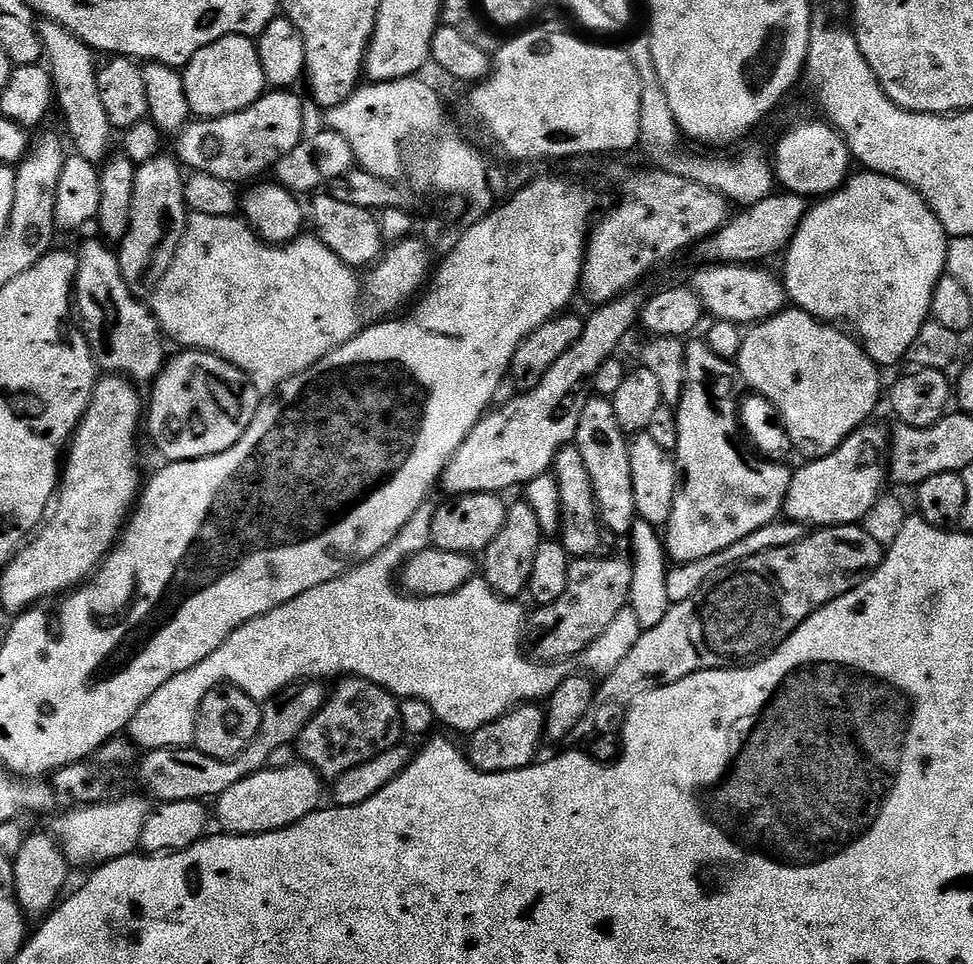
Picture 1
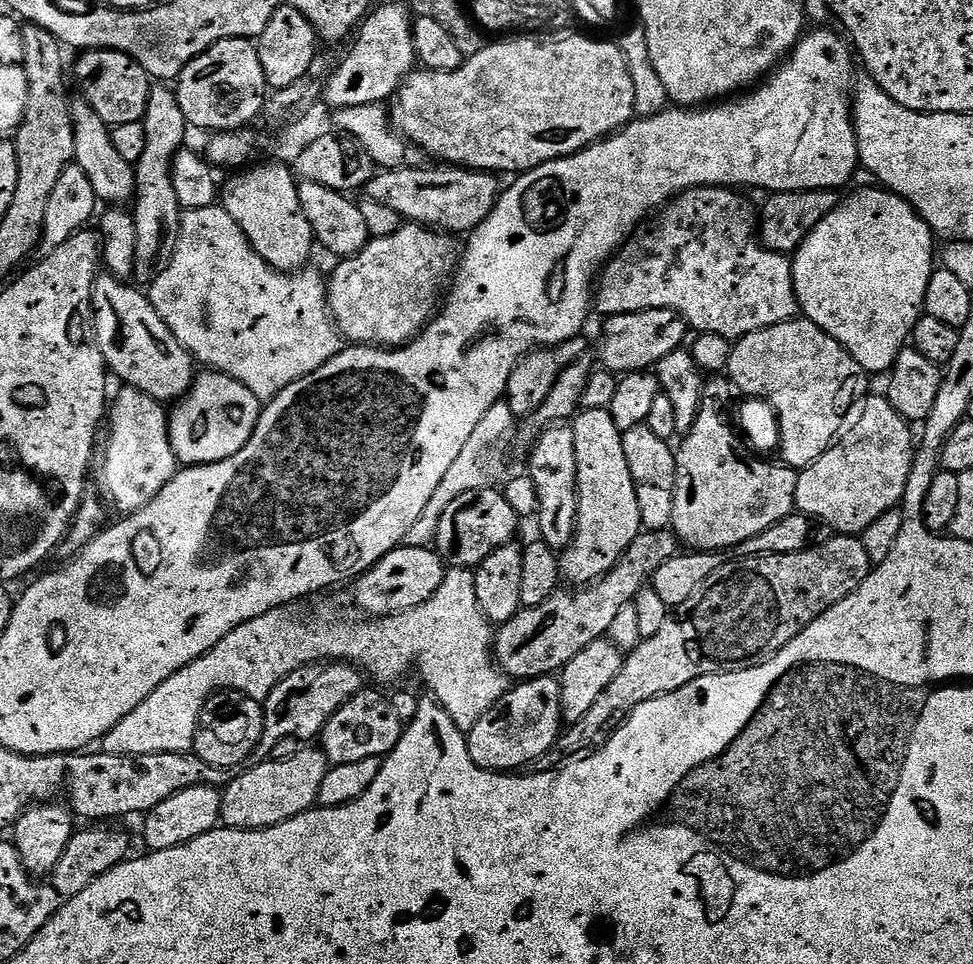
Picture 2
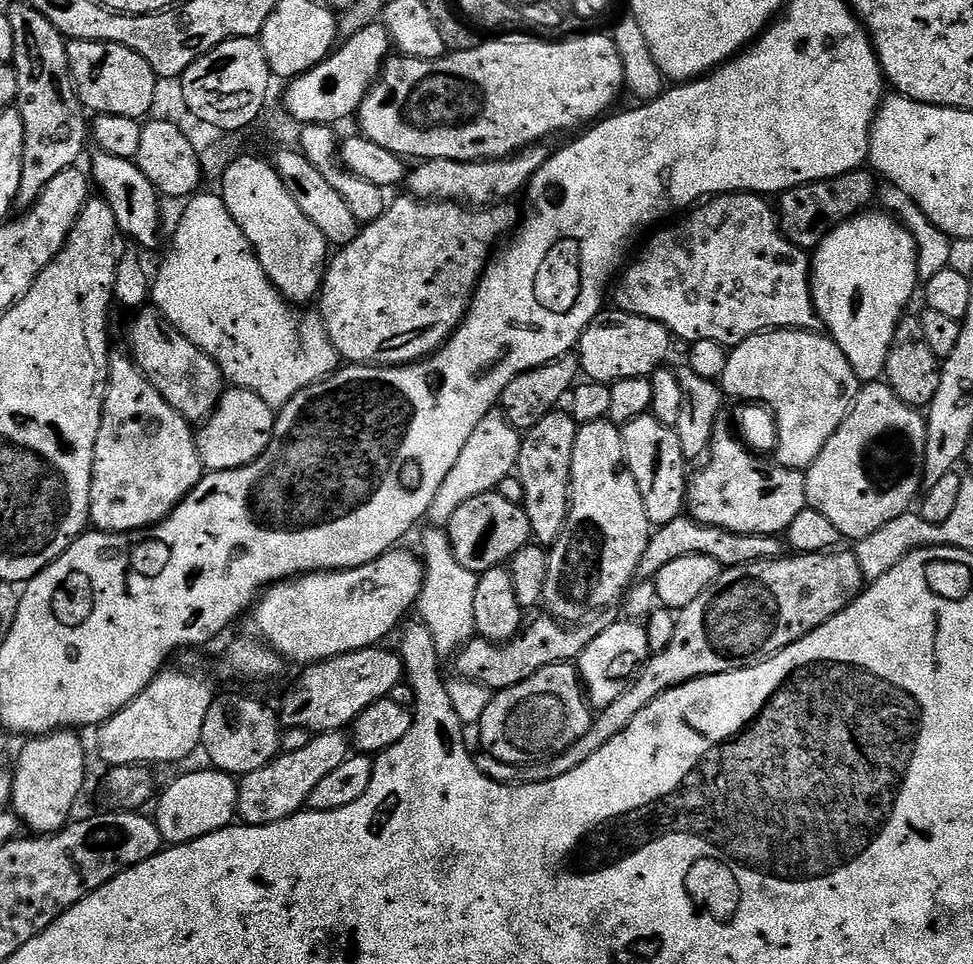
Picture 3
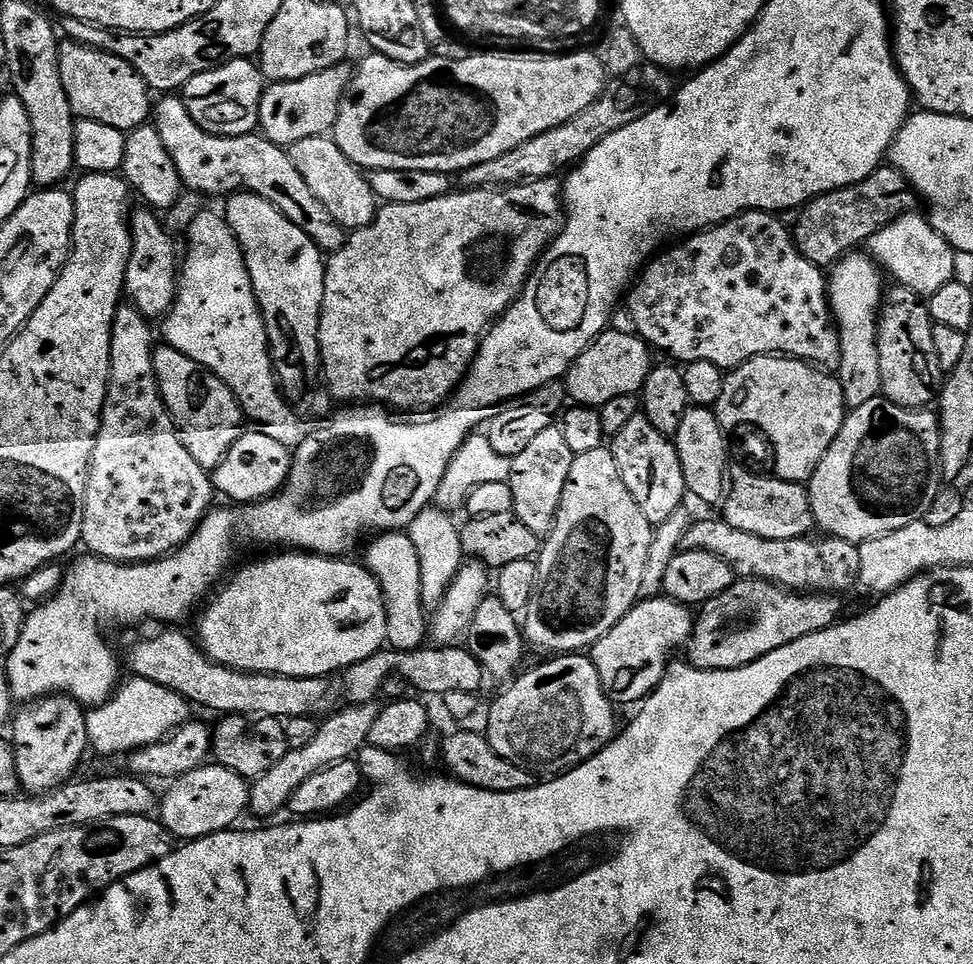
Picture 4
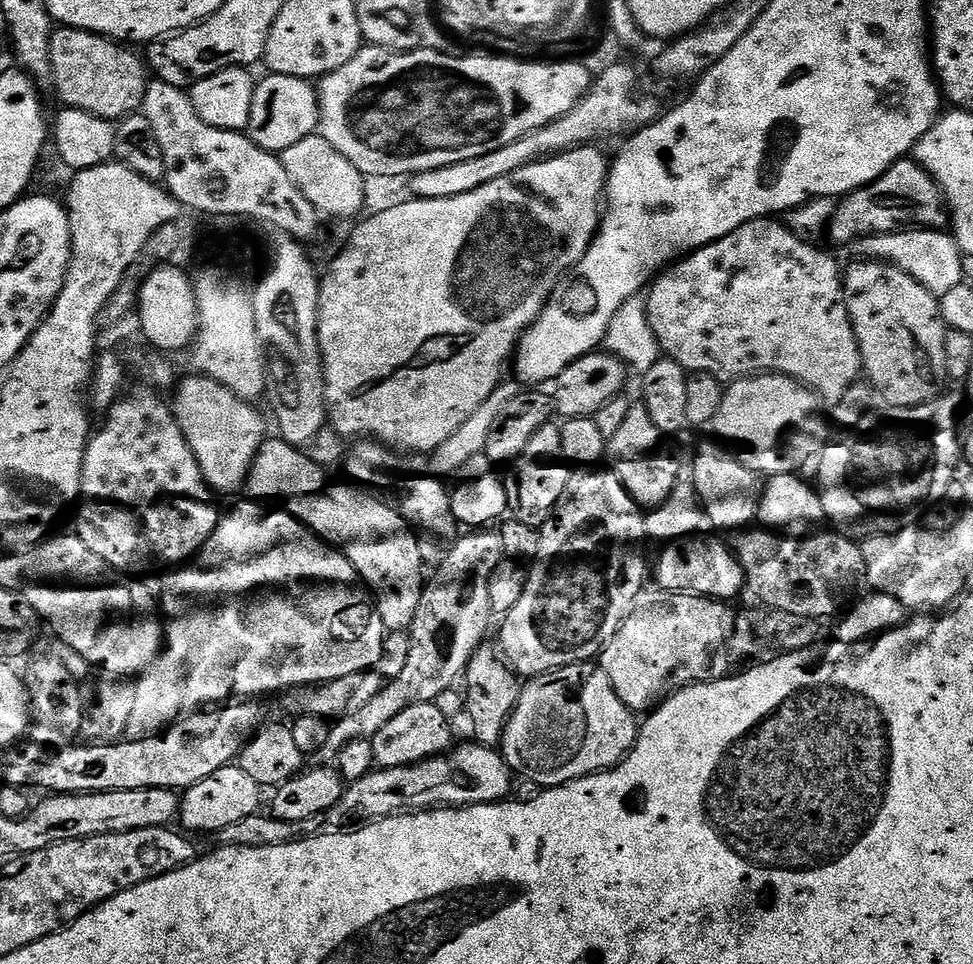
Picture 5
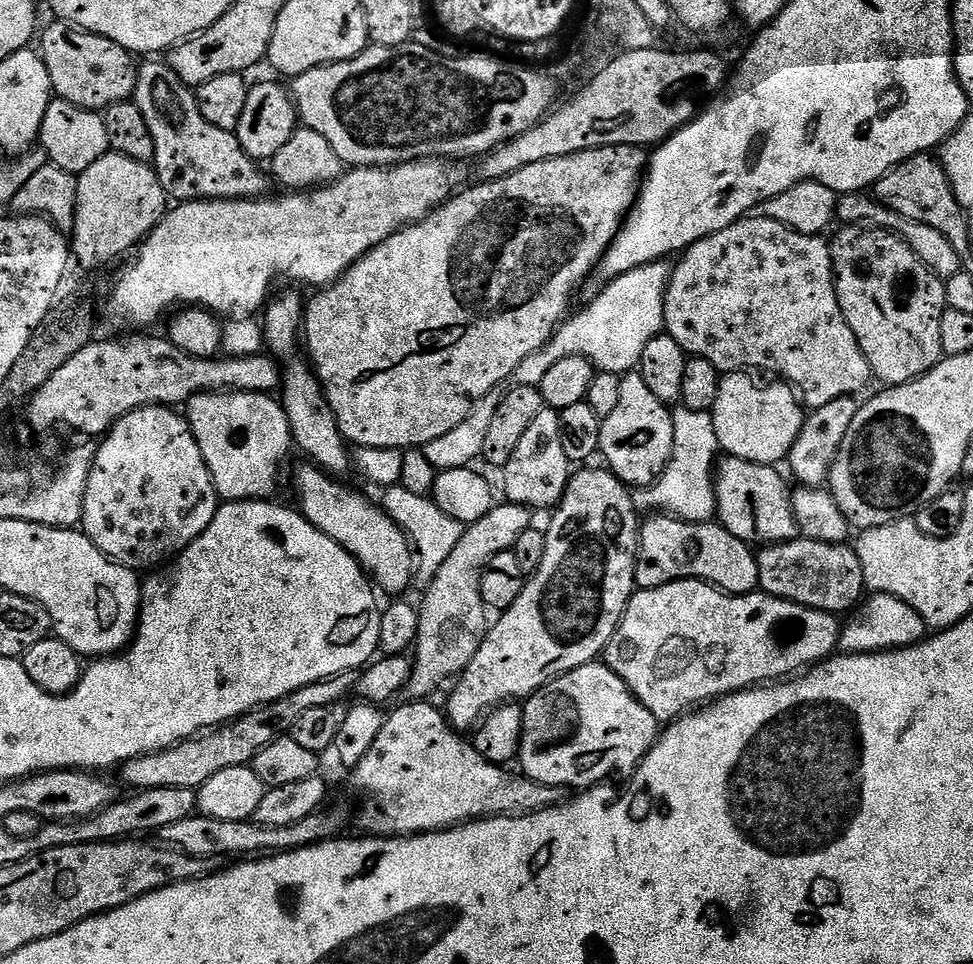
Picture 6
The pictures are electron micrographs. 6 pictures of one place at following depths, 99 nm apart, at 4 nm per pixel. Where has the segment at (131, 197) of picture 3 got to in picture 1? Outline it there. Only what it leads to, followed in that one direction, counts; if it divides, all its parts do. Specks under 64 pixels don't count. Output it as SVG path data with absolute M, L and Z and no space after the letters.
M41 19L38 24L40 30L40 37L42 38L42 46L44 47L44 60L46 61L46 67L48 72L52 76L52 85L54 86L54 90L56 91L56 104L58 105L58 112L61 112L64 115L64 124L68 127L68 136L67 139L70 141L72 139L72 144L74 147L75 155L81 156L82 158L86 158L86 162L90 162L91 164L95 164L97 166L103 165L104 161L108 159L110 155L110 149L108 147L112 144L112 135L114 135L114 129L112 123L110 122L110 118L106 114L106 106L102 106L102 94L98 94L98 78L96 77L96 73L98 71L98 63L96 64L96 60L98 60L97 53L93 52L91 48L86 46L86 42L82 42L78 39L74 34L70 34L70 30L66 30L61 26L61 24L56 24L52 20Z

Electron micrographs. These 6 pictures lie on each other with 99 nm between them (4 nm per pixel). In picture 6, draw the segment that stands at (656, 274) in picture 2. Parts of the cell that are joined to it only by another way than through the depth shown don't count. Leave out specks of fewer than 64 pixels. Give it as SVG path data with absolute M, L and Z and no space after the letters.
M763 214L756 215L739 220L737 224L731 224L717 236L699 240L679 257L680 265L671 271L667 294L664 296L664 332L689 357L711 364L717 373L740 374L745 370L752 370L748 368L761 368L764 372L777 372L778 375L785 376L789 380L787 383L793 389L798 390L803 403L809 409L815 410L839 405L841 402L847 401L844 400L847 396L858 395L868 383L873 383L874 377L840 309L829 241L827 239L824 241L824 238L818 236L803 236L800 233L792 232L791 229L777 221L769 220Z

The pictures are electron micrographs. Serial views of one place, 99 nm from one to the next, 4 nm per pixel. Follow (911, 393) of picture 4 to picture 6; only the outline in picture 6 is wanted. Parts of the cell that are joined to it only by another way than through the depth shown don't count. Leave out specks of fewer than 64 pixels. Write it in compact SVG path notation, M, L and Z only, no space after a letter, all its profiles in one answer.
M844 230L844 233L836 241L833 239L830 244L832 250L832 269L836 279L836 293L838 294L840 309L850 326L850 330L854 334L854 338L858 342L858 346L862 350L862 354L866 358L866 362L870 366L873 377L877 381L881 380L884 384L912 384L917 379L917 383L921 378L927 376L933 368L937 367L942 360L942 353L940 351L940 320L948 308L946 290L944 289L945 281L937 278L930 269L925 267L916 256L915 247L911 243L905 242L896 233L885 230L860 231L864 230Z

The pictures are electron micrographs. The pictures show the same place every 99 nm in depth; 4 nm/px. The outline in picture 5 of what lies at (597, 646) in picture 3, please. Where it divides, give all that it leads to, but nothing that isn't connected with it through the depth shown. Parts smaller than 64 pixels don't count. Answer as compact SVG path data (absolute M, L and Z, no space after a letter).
M668 594L660 599L664 600L637 606L598 657L598 667L606 670L618 698L633 710L655 696L707 681L712 655L723 646L732 620L724 602L687 594Z

